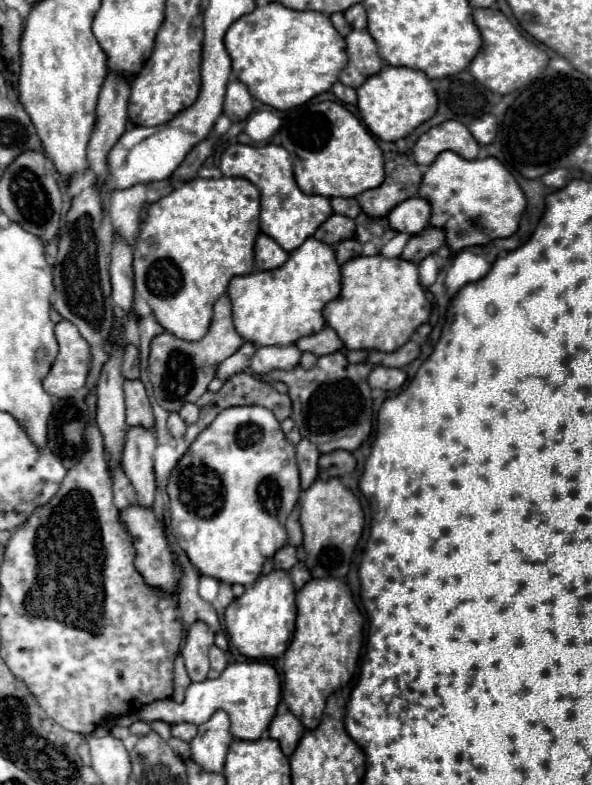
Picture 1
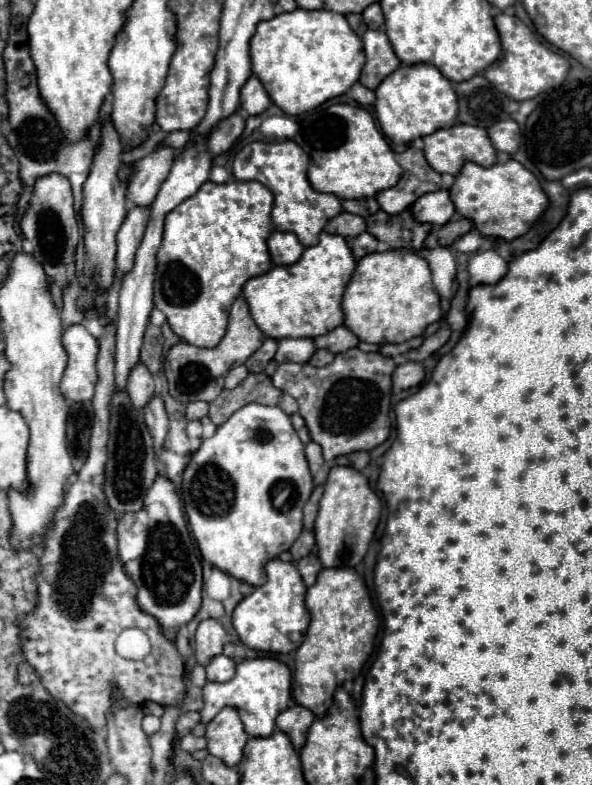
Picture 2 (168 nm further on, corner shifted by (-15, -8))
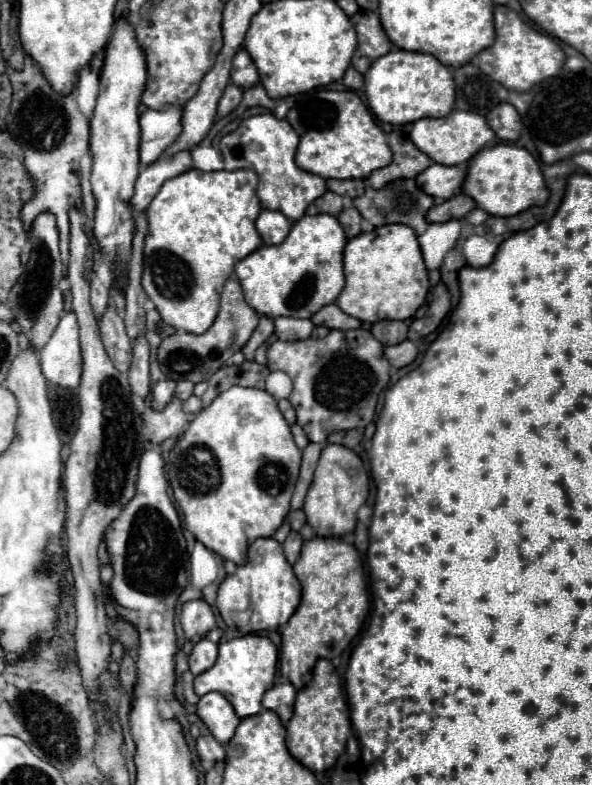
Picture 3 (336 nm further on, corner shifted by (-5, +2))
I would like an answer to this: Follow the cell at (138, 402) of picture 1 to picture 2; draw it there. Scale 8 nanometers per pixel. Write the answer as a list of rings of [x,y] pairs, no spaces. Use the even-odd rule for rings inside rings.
[[[141,361],[133,367],[133,371],[129,375],[127,395],[135,403],[135,407],[139,407],[139,409],[143,409],[155,397],[153,375],[147,371],[147,367]]]

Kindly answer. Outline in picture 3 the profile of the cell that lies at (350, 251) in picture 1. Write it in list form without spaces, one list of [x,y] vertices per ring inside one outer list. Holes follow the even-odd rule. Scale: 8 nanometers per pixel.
[[[347,207],[347,209],[343,209],[339,215],[337,215],[337,219],[339,219],[339,223],[343,225],[343,229],[345,229],[345,235],[349,237],[349,239],[353,239],[353,237],[357,237],[359,233],[361,233],[361,215],[357,213],[357,209],[355,207]]]

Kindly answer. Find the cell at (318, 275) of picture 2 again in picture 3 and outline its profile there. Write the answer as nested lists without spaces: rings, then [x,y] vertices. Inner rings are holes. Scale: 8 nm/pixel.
[[[329,213],[303,215],[281,245],[261,245],[235,265],[245,301],[259,313],[275,317],[311,317],[323,305],[333,303],[343,285],[345,231],[337,217]]]

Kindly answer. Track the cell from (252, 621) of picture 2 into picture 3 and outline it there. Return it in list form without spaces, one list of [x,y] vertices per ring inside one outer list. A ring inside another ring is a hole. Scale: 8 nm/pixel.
[[[261,537],[249,545],[247,563],[239,565],[233,575],[227,575],[217,591],[217,607],[223,621],[241,633],[259,633],[265,629],[283,627],[295,613],[301,599],[301,585],[293,567],[283,555],[281,543],[273,537]]]

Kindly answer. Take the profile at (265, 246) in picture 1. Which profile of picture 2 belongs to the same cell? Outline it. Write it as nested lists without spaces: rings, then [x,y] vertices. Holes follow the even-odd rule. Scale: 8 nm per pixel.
[[[275,231],[269,237],[267,245],[269,245],[271,261],[277,267],[279,267],[279,263],[295,263],[295,259],[299,259],[299,255],[303,253],[303,245],[299,243],[299,239],[293,233]]]

